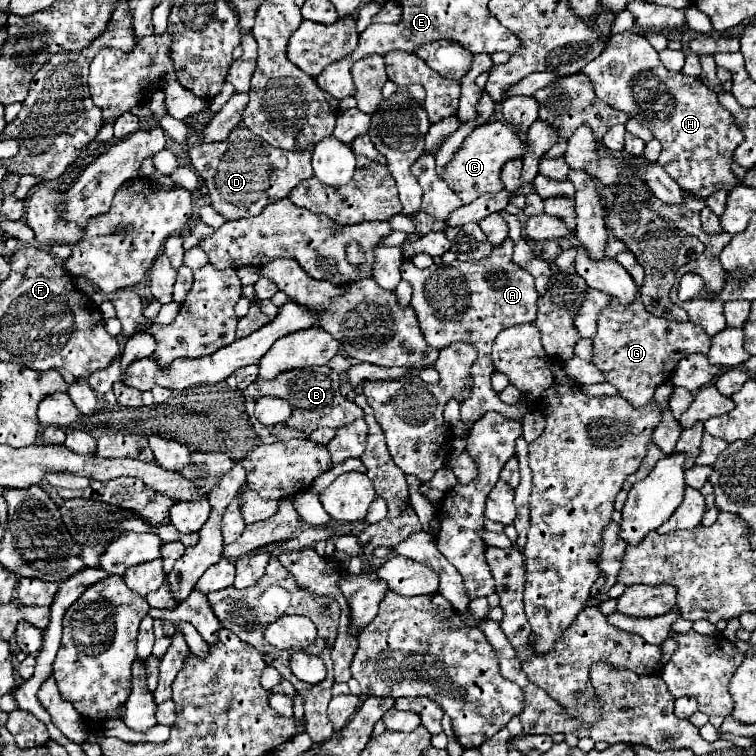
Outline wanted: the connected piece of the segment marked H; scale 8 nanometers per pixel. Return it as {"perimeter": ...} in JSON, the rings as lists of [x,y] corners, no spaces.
{"perimeter":[[[625,31],[611,35],[605,51],[595,57],[595,61],[589,61],[581,73],[591,79],[595,95],[603,103],[627,113],[653,131],[655,139],[663,145],[657,163],[683,191],[707,199],[719,189],[729,191],[735,187],[737,177],[731,171],[731,159],[735,147],[743,141],[741,129],[701,79],[665,69],[659,61],[659,53],[641,33]]]}

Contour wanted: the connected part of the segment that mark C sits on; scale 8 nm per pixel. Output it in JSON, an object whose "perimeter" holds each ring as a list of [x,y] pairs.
{"perimeter":[[[491,121],[485,125],[479,125],[471,131],[471,135],[463,141],[459,151],[455,153],[453,161],[443,171],[443,181],[449,183],[449,187],[461,197],[463,203],[475,201],[483,193],[499,193],[505,189],[501,181],[501,169],[507,161],[523,157],[527,151],[527,143],[513,133],[505,123]]]}

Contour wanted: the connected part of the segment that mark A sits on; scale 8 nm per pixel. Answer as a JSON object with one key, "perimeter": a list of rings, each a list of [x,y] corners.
{"perimeter":[[[505,239],[497,245],[489,257],[477,263],[461,263],[453,261],[449,265],[431,265],[427,269],[419,269],[413,263],[401,265],[401,277],[411,283],[413,299],[411,309],[417,315],[419,327],[423,331],[425,341],[435,349],[445,349],[455,341],[467,341],[477,349],[477,359],[471,365],[471,389],[469,397],[461,401],[461,421],[465,423],[465,435],[453,441],[453,453],[445,463],[451,469],[457,457],[465,451],[467,431],[473,423],[489,411],[501,413],[503,417],[521,421],[527,407],[511,407],[499,399],[499,395],[491,389],[491,373],[495,371],[491,361],[491,345],[495,337],[513,325],[531,323],[537,313],[537,289],[533,277],[511,261],[513,241]]]}

